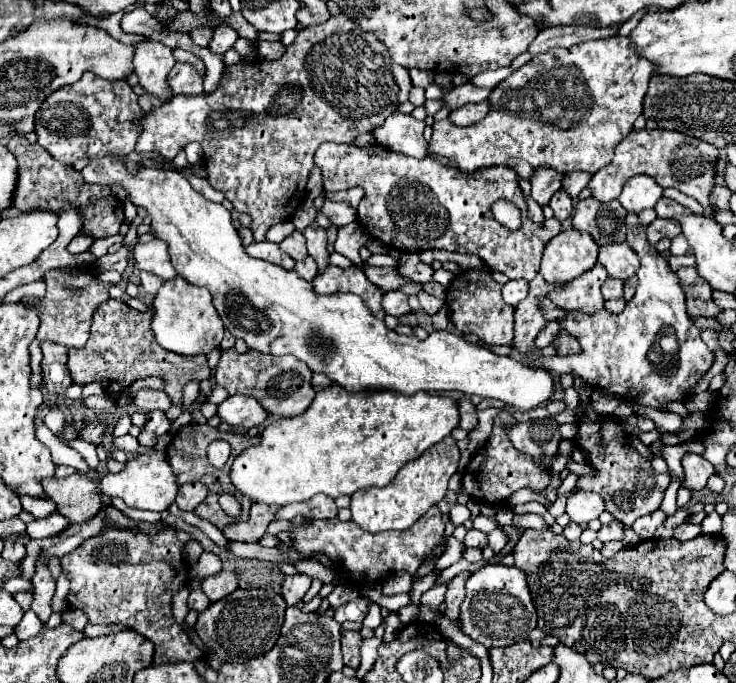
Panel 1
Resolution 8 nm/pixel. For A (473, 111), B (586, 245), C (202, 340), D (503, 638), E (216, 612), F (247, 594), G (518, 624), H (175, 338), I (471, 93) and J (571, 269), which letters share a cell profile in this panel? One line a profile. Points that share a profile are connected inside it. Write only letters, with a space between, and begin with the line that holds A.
A
B J
C H
D G
E F
I

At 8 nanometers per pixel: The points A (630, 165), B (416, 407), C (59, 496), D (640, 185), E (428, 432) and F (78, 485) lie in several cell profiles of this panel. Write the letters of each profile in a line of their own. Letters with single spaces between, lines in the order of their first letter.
A
B E
C F
D

